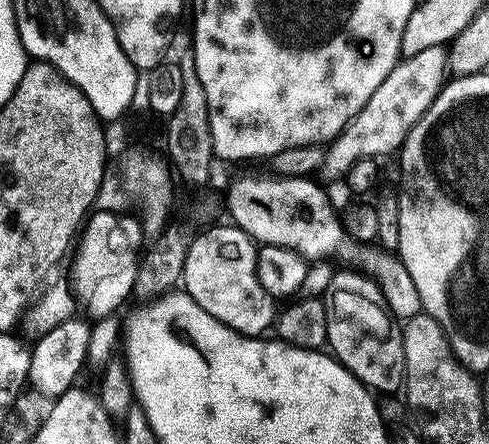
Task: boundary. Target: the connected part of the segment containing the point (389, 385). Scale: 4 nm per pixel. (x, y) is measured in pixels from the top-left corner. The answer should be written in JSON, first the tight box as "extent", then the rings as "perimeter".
{"extent":[327,268,405,394],"perimeter":[[[343,268],[331,278],[327,286],[327,343],[330,353],[342,366],[368,390],[383,394],[395,394],[404,389],[405,348],[400,323],[388,309],[380,290],[380,283],[373,277],[354,274],[351,268]]]}

